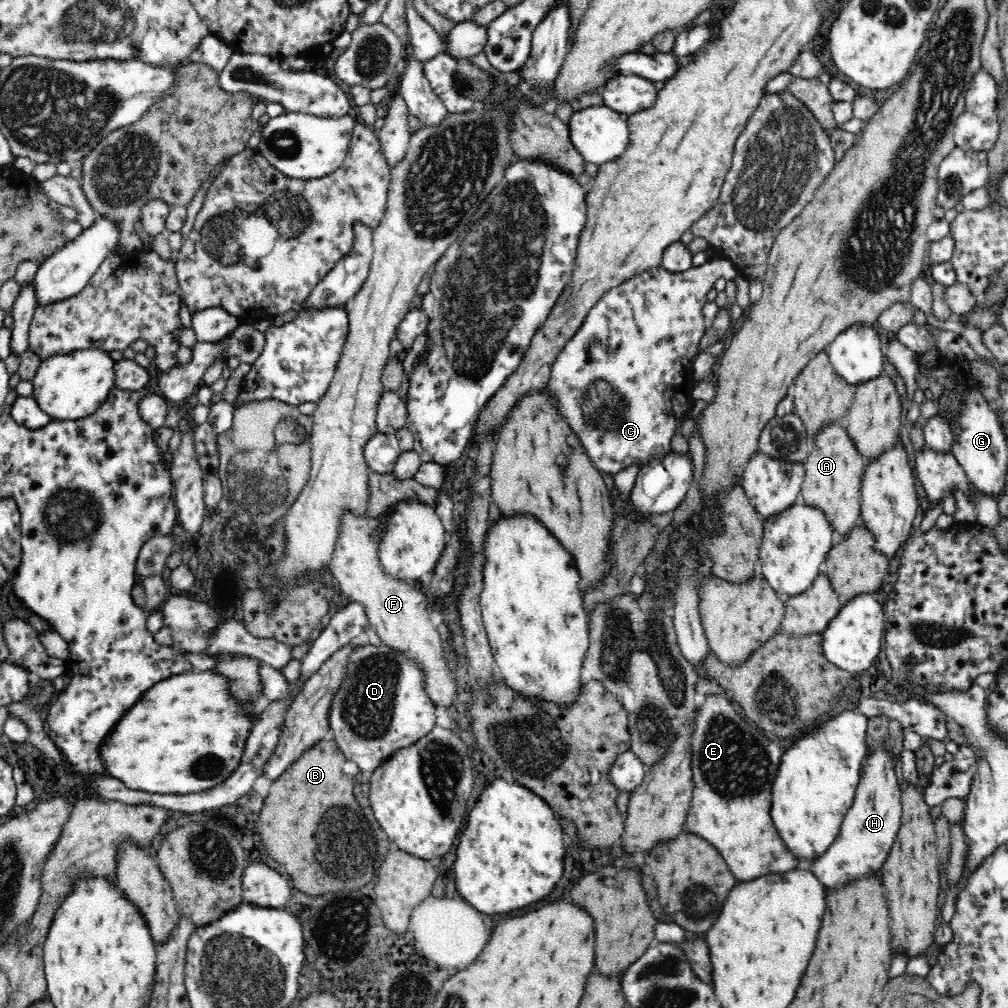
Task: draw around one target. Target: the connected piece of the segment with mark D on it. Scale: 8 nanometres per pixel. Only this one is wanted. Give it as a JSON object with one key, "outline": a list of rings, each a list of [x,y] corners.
{"outline":[[[358,639],[351,643],[354,643],[353,649],[347,656],[340,682],[332,693],[328,722],[334,739],[347,760],[353,760],[358,764],[359,770],[370,774],[390,753],[418,741],[421,736],[435,728],[436,704],[428,698],[424,689],[426,671],[410,655],[402,650],[392,649],[384,642],[372,645],[366,640]]]}

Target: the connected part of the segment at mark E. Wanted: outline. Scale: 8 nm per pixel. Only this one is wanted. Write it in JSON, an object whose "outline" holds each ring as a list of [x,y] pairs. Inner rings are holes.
{"outline":[[[707,696],[707,701],[698,708],[696,728],[692,739],[692,770],[694,796],[688,812],[686,828],[700,834],[714,844],[728,868],[738,881],[751,881],[768,873],[783,873],[800,866],[805,861],[784,844],[771,816],[770,790],[776,778],[782,750],[776,742],[766,738],[758,726],[752,726],[732,707],[723,696]]]}

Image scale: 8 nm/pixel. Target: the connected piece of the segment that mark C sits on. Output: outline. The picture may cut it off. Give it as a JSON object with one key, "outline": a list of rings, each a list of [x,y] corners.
{"outline":[[[710,258],[708,261],[699,265],[692,265],[683,271],[670,271],[661,264],[651,269],[644,270],[643,273],[636,274],[632,278],[621,282],[619,285],[613,286],[607,290],[598,302],[588,312],[578,327],[578,330],[566,341],[563,349],[558,353],[557,359],[552,365],[552,378],[550,378],[546,389],[550,389],[552,395],[558,397],[558,407],[564,413],[566,421],[570,421],[574,433],[580,437],[580,443],[586,448],[588,456],[592,458],[593,466],[596,466],[601,473],[607,478],[622,471],[626,466],[632,464],[641,464],[642,467],[652,457],[662,456],[672,451],[670,448],[670,439],[674,434],[674,430],[681,428],[681,423],[689,418],[688,412],[690,407],[695,403],[692,398],[692,388],[694,388],[694,379],[692,379],[692,365],[697,356],[700,339],[704,336],[704,314],[702,308],[708,302],[706,294],[714,286],[714,282],[724,276],[726,280],[734,280],[739,274],[736,267],[728,258]]]}

